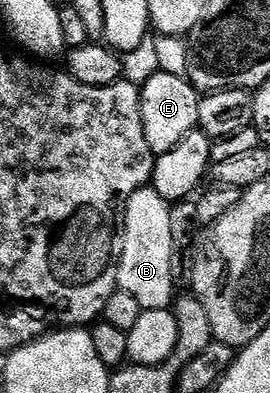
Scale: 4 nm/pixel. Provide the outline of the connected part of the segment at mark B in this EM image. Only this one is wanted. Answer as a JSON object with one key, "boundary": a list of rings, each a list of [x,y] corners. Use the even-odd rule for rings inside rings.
{"boundary":[[[152,185],[141,187],[123,204],[123,230],[117,261],[117,285],[120,290],[131,293],[135,301],[139,301],[142,311],[166,309],[175,299],[175,294],[173,295],[175,269],[171,265],[172,220],[171,205],[163,197],[159,197],[159,193],[155,193]]]}

